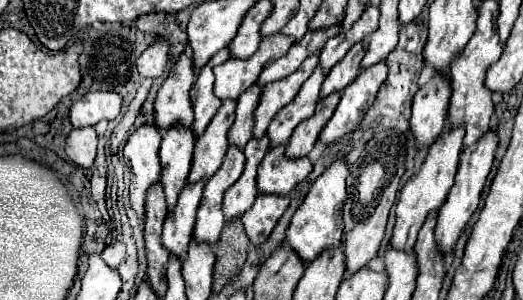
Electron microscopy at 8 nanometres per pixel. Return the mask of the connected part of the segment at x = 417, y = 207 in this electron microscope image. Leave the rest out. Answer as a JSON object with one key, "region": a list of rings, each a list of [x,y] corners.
{"region":[[[459,127],[455,131],[445,131],[431,147],[429,147],[429,155],[423,161],[421,169],[417,175],[413,175],[405,187],[399,193],[399,203],[395,209],[395,227],[393,227],[393,237],[389,241],[391,249],[397,251],[405,251],[405,253],[413,253],[415,241],[417,241],[417,233],[421,229],[421,225],[425,223],[427,215],[431,211],[439,211],[439,207],[445,203],[449,189],[455,183],[455,173],[459,167],[459,153],[461,153],[461,141],[463,141],[465,129]]]}

